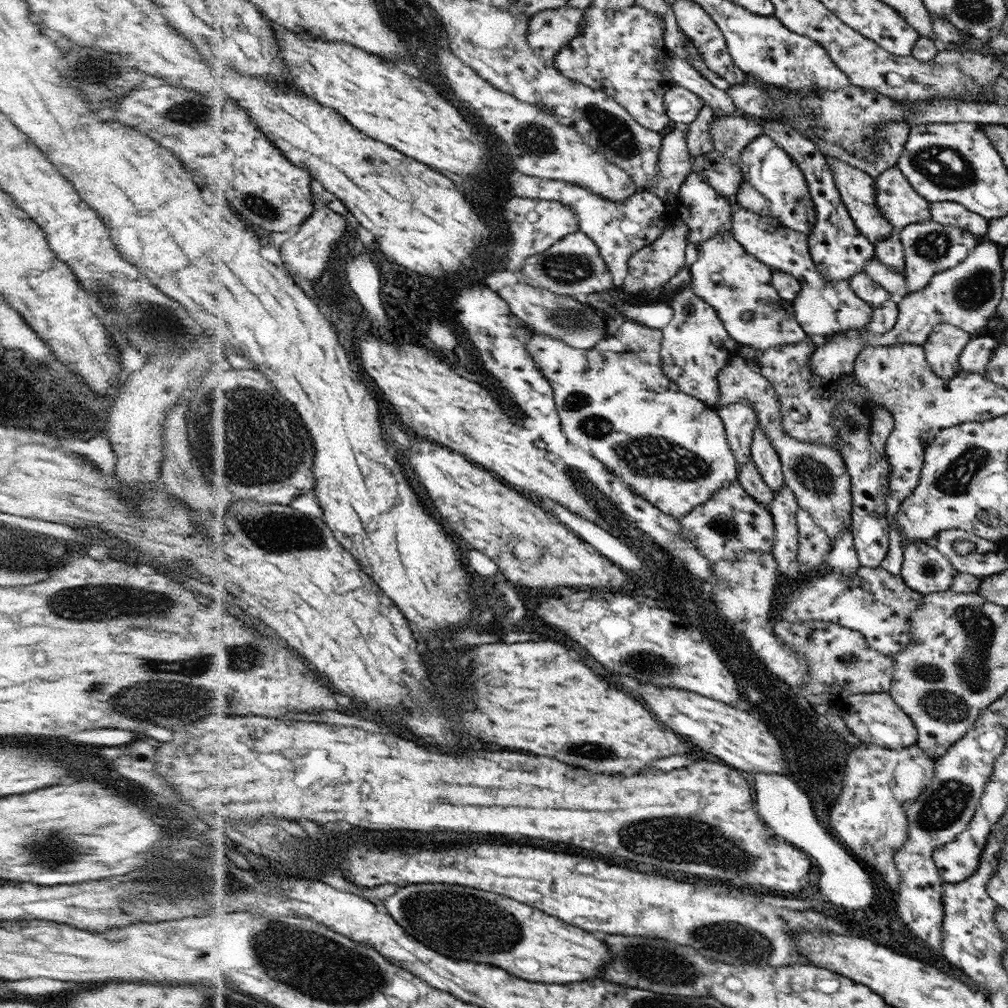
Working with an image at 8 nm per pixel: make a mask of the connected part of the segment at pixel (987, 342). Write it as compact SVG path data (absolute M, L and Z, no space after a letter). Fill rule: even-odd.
M973 336L958 355L960 371L984 374L998 343L999 341L994 337Z

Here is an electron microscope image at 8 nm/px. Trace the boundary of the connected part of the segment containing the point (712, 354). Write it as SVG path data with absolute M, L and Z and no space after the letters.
M683 289L675 295L668 295L664 301L672 310L670 322L666 327L662 328L663 339L660 348L660 368L672 382L677 384L680 392L689 394L690 396L712 406L720 400L717 383L717 372L728 364L728 359L738 355L739 350L743 347L737 340L734 340L718 318L715 308L703 298L700 298L691 289Z

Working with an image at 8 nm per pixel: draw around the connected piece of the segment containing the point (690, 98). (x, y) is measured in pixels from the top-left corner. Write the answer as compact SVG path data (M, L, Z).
M682 86L670 88L664 96L670 121L690 125L700 114L705 102L697 94Z

